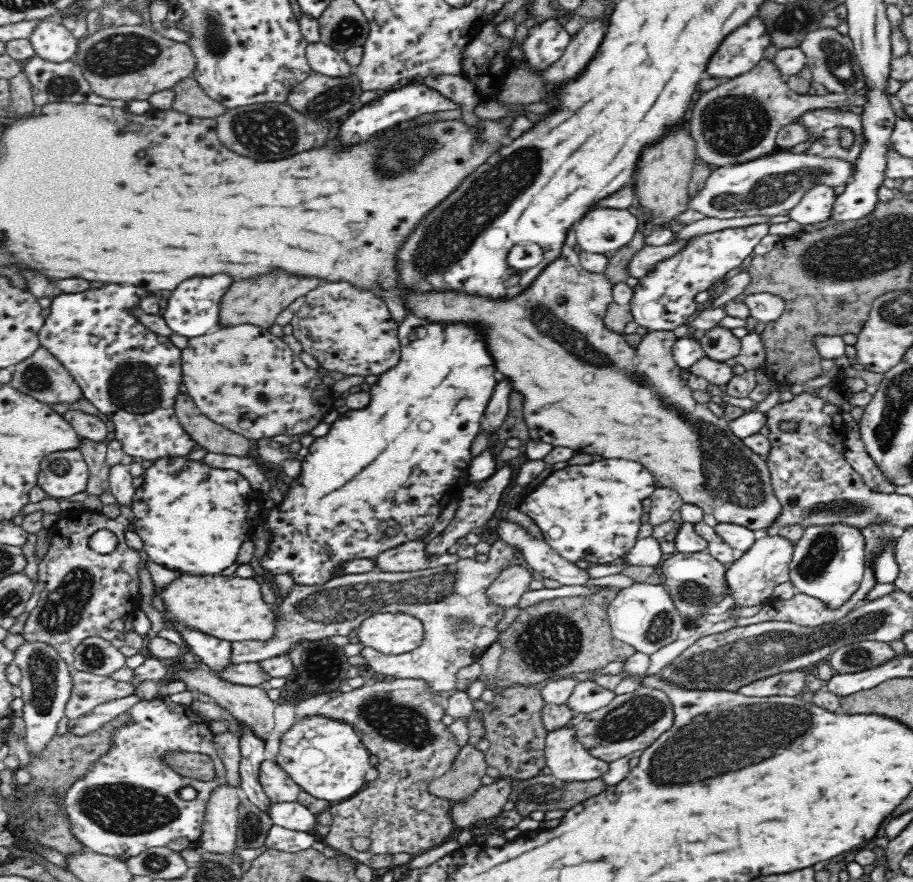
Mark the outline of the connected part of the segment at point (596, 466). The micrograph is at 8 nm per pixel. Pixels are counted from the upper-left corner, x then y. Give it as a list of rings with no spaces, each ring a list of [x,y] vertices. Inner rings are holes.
[[[604,460],[592,464],[574,464],[562,470],[552,471],[543,482],[522,498],[517,508],[533,520],[548,546],[568,562],[587,560],[590,565],[617,564],[624,560],[622,556],[627,556],[639,540],[638,534],[644,512],[642,499],[650,497],[656,488],[652,474],[638,462]]]

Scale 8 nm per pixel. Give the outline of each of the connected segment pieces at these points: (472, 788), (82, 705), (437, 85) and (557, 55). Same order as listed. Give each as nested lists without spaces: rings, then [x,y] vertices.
[[[466,744],[459,750],[449,771],[430,782],[428,792],[452,803],[464,801],[482,786],[480,778],[487,767],[485,755],[475,746]]]
[[[73,670],[72,679],[72,694],[65,710],[70,719],[90,712],[103,702],[124,698],[135,692],[135,687],[130,682],[117,682],[83,671]]]
[[[430,73],[418,78],[418,80],[430,88],[436,89],[441,95],[458,102],[462,105],[463,121],[472,128],[477,126],[478,118],[474,115],[473,110],[478,104],[478,96],[471,82],[460,75],[447,75]]]
[[[558,18],[545,20],[540,26],[527,29],[527,33],[522,46],[523,56],[526,57],[522,62],[516,62],[515,66],[526,63],[538,73],[559,60],[572,40],[569,31]]]

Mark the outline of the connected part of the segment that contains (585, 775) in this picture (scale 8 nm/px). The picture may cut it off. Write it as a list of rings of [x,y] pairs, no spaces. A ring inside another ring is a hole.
[[[572,727],[548,731],[543,751],[551,774],[566,782],[591,781],[608,770],[608,762],[594,758],[578,741]]]

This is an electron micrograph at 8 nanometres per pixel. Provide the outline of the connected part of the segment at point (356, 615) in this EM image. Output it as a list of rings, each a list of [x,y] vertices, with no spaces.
[[[498,540],[487,554],[489,561],[480,563],[476,559],[464,558],[452,566],[435,566],[432,568],[409,572],[386,572],[374,570],[364,574],[339,574],[322,586],[300,586],[296,584],[292,594],[284,598],[273,611],[275,614],[275,634],[263,641],[236,641],[232,645],[232,664],[261,662],[282,656],[302,640],[320,641],[331,636],[348,636],[354,628],[369,616],[378,613],[408,613],[422,621],[424,640],[418,648],[401,655],[385,655],[373,648],[362,648],[359,655],[366,659],[367,674],[381,678],[392,676],[396,679],[424,681],[431,690],[452,693],[456,690],[456,672],[463,666],[476,663],[477,658],[496,643],[496,623],[502,618],[504,610],[487,601],[487,588],[500,574],[501,570],[517,562],[516,553],[510,545]]]

